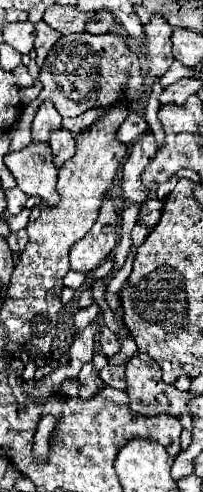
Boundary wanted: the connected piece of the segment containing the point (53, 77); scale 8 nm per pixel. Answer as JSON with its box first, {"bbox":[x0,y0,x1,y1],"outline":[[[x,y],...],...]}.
{"bbox":[40,33,144,117],"outline":[[[72,33],[62,37],[40,67],[40,81],[44,85],[40,99],[50,99],[62,117],[76,117],[94,107],[110,107],[120,99],[134,103],[144,95],[140,57],[122,37],[112,33]]]}

